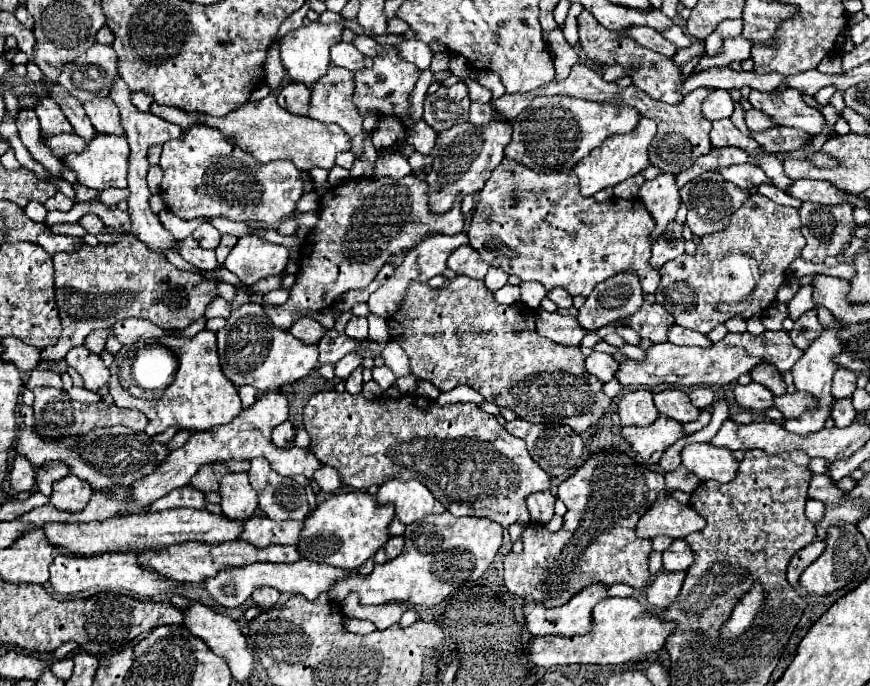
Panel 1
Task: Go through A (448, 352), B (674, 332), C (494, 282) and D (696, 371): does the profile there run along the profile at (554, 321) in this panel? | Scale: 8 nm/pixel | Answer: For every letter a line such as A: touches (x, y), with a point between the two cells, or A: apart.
A: touches (548, 338)
B: apart
C: apart
D: apart

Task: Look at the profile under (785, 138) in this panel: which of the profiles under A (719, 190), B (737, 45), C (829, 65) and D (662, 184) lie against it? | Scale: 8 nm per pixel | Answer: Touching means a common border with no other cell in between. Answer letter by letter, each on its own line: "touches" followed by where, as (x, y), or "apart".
A: apart
B: apart
C: apart
D: apart

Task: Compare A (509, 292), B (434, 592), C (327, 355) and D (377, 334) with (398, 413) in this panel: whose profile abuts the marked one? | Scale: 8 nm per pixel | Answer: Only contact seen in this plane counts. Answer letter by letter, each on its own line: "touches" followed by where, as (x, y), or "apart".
A: apart
B: touches (476, 516)
C: apart
D: apart

